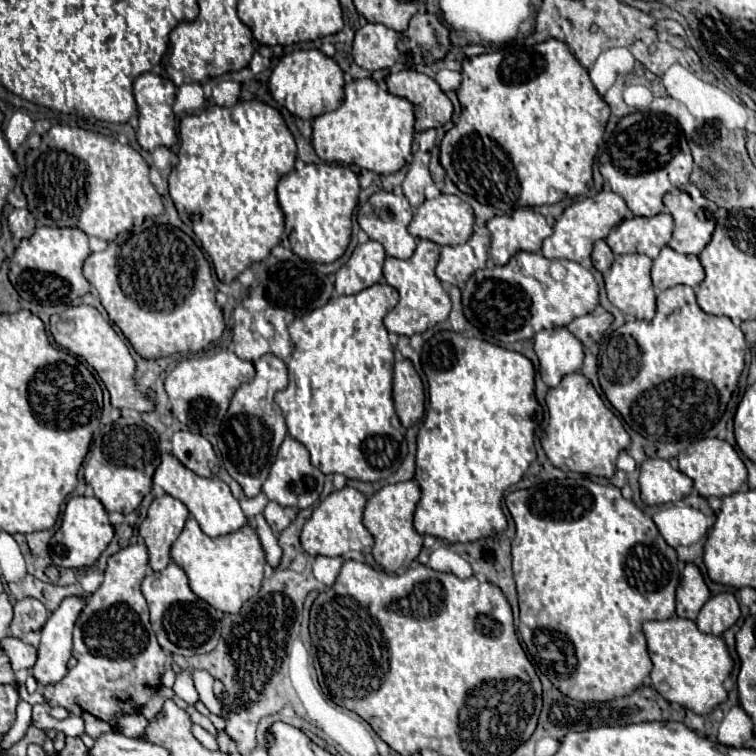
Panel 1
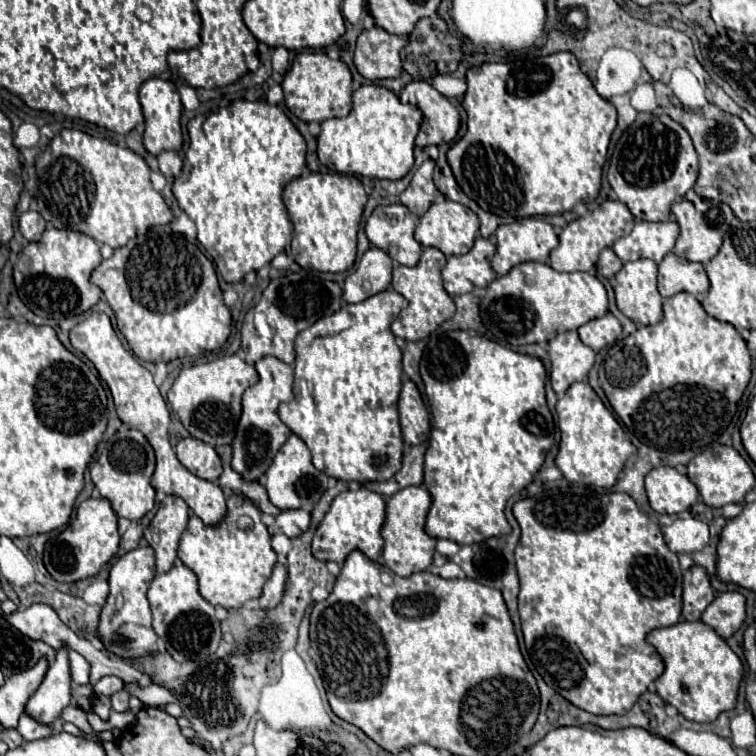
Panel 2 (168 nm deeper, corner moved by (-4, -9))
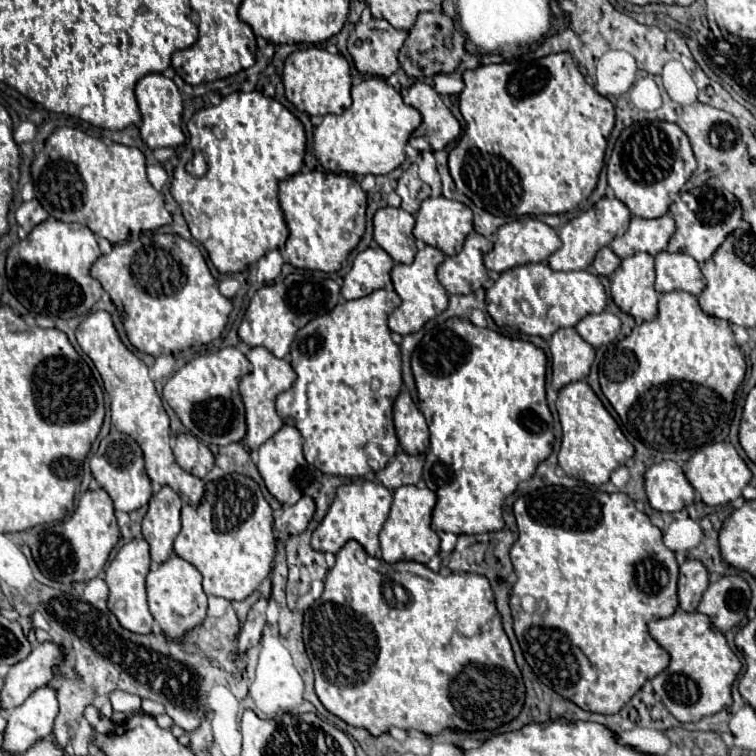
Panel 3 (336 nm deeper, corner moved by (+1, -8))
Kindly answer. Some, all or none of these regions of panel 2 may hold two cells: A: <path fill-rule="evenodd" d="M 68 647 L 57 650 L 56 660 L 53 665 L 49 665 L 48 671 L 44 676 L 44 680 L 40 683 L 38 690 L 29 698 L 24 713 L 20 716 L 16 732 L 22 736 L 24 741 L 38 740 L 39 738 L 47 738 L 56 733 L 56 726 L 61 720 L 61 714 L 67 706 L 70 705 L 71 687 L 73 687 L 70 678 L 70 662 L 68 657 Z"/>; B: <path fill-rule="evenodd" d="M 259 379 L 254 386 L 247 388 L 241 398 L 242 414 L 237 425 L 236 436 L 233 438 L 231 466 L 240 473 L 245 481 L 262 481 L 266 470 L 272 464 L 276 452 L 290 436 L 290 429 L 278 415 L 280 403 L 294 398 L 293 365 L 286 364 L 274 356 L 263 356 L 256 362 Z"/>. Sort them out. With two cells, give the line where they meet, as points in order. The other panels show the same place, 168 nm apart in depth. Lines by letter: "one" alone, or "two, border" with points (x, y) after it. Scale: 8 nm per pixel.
A: two, border (23, 714), (26, 713), (41, 723), (55, 727)
B: one

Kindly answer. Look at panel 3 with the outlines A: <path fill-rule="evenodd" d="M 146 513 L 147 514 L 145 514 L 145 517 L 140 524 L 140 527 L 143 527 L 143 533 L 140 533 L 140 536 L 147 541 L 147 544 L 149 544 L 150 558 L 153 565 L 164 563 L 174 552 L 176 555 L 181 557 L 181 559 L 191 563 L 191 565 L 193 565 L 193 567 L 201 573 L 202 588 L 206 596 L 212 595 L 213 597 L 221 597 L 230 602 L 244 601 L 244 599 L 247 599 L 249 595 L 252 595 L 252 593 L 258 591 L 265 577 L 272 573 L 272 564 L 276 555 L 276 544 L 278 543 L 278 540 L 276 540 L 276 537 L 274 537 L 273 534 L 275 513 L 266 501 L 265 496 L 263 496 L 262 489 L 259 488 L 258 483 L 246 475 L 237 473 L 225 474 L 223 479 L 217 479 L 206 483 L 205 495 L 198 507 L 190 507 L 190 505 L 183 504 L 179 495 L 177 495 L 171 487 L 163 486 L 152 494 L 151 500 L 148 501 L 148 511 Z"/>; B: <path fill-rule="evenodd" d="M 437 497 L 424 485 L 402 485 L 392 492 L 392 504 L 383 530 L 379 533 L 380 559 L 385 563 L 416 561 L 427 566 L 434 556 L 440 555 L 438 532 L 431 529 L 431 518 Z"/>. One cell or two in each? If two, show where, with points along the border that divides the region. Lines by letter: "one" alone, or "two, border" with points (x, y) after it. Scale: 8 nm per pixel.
A: two, border (184, 504), (179, 512), (180, 528), (172, 543), (174, 551)
B: one

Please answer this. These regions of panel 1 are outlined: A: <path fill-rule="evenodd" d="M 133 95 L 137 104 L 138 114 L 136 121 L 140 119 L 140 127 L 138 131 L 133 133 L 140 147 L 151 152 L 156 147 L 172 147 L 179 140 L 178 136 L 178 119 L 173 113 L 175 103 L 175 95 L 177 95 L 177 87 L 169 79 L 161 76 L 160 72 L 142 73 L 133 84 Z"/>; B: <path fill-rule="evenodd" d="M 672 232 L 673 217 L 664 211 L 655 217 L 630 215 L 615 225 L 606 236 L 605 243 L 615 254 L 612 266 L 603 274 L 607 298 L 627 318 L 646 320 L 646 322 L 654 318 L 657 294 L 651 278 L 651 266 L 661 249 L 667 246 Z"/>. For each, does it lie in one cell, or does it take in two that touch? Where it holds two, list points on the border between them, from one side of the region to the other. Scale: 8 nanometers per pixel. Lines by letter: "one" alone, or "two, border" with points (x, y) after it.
A: one
B: two, border (615, 256), (617, 254), (637, 252), (644, 254), (652, 260)

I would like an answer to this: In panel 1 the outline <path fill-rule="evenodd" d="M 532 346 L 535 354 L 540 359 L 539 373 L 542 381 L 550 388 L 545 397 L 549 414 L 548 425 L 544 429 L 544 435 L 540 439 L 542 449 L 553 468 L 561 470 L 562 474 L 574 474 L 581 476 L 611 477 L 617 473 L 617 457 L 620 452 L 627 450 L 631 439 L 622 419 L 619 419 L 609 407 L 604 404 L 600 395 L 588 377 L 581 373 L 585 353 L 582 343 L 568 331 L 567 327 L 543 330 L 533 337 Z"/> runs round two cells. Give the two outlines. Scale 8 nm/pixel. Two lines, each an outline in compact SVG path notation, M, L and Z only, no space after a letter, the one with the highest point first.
M567 327L540 331L533 337L532 346L540 359L540 377L548 388L556 387L570 373L581 372L583 345Z
M581 372L570 373L562 378L560 384L548 390L545 397L549 414L548 425L544 429L544 435L540 439L542 449L553 468L561 470L562 474L574 474L581 476L611 477L617 473L617 457L620 452L627 450L631 439L622 419L619 419L609 407L604 404L600 395L588 377Z

